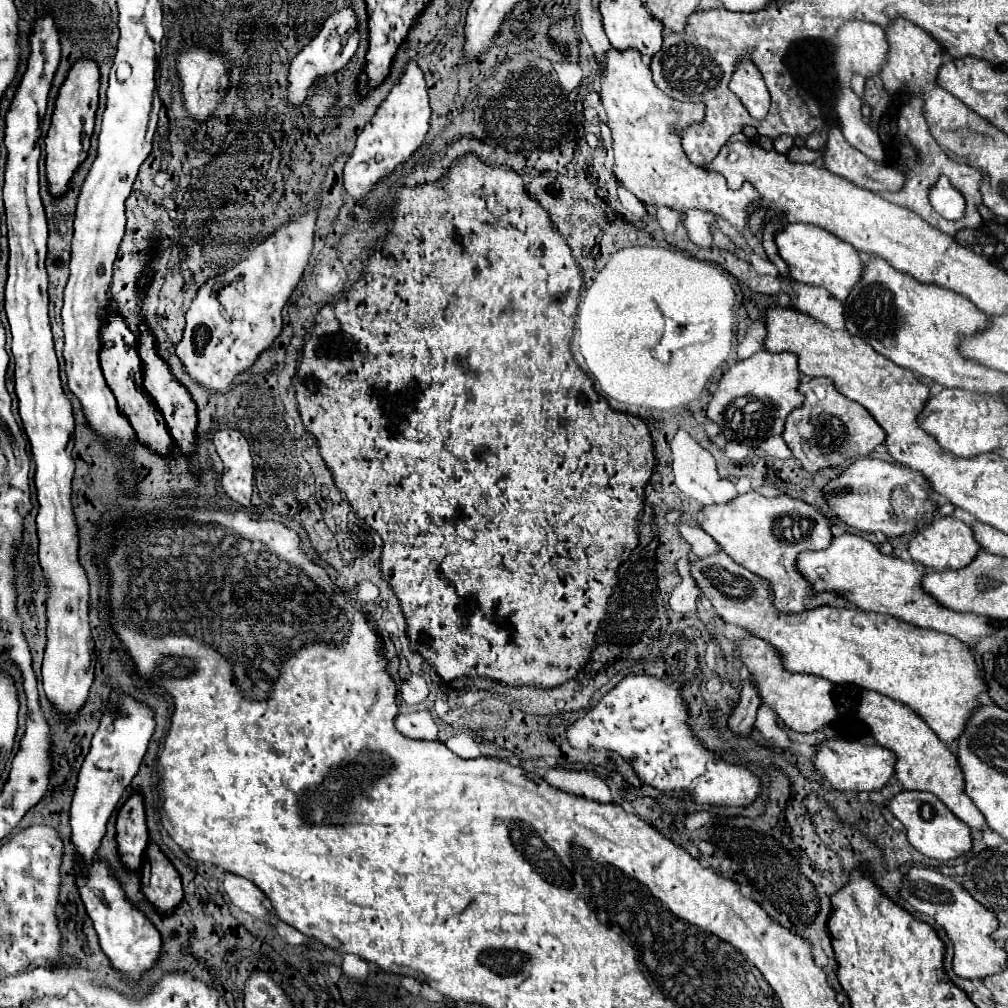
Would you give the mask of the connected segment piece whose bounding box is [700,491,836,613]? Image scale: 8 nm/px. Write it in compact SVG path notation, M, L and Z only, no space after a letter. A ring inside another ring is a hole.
M756 491L738 495L736 499L720 505L706 505L700 511L700 527L728 553L738 565L768 579L774 591L774 607L784 613L806 611L818 605L832 603L836 595L814 593L804 577L796 569L796 557L806 549L826 549L832 541L832 533L826 517L812 505L792 499L788 495L764 497ZM812 597L806 605L804 599Z

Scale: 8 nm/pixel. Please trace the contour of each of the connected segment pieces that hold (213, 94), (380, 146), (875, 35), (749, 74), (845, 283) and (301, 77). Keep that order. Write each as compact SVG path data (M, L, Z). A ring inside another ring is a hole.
M190 49L178 57L178 75L188 113L196 121L206 121L216 109L216 103L222 99L222 91L228 89L228 63L218 55L206 53L204 49Z
M410 61L398 83L390 89L384 103L378 107L372 121L358 135L356 147L344 167L344 187L354 199L364 199L372 185L392 173L400 163L404 163L422 143L428 133L430 123L430 105L426 93L424 73L416 61Z
M848 21L836 33L836 65L864 77L878 75L884 65L888 43L884 29L876 23Z
M742 59L738 63L738 69L732 75L730 91L734 91L748 113L754 119L764 119L770 109L770 93L764 85L764 79L760 71L750 63L750 59Z
M806 223L784 225L784 229L776 231L774 241L778 245L780 257L790 267L792 279L798 281L798 283L824 287L836 299L844 301L848 297L852 285L860 279L864 263L860 261L858 251L852 245L844 243L842 239L836 239L836 235L822 231L820 227L812 227L812 225L806 225Z
M344 7L344 9L340 9L340 11L334 11L334 13L326 19L326 23L324 23L324 27L320 29L320 33L310 41L310 45L304 47L304 49L292 59L290 75L288 75L288 81L290 81L290 87L288 87L288 105L290 105L290 107L302 105L304 99L306 99L308 87L310 87L318 77L340 71L340 69L350 61L350 57L356 53L358 43L360 43L360 33L358 33L358 19L356 19L354 9L352 9L352 7Z

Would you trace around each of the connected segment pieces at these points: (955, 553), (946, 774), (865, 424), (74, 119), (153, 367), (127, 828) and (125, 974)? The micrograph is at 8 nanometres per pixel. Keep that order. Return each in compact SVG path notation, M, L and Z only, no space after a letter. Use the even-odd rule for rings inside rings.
M936 517L936 519L932 519L932 523L928 523L922 531L918 531L910 539L908 551L910 551L912 559L916 563L924 565L926 569L932 569L932 571L950 571L950 569L962 569L962 567L966 567L976 557L976 553L980 551L980 547L974 541L974 533L972 533L972 529L966 523L956 521L954 517Z
M862 691L856 705L856 717L868 725L878 745L890 749L896 755L894 769L904 789L936 793L944 801L944 805L952 813L956 813L968 827L988 829L988 825L984 823L984 815L976 809L976 805L964 791L964 777L958 767L956 755L946 747L946 743L942 743L936 737L936 733L914 711L910 711L906 705L896 703L880 693Z
M810 379L808 383L802 383L798 391L804 395L804 405L788 415L782 437L808 473L816 473L818 469L830 465L848 465L854 459L872 453L874 447L886 439L886 433L874 421L868 409L856 401L848 401L842 393L836 391L830 379Z
M82 57L68 69L66 81L62 83L52 115L52 125L46 135L46 175L50 193L54 197L62 195L66 191L68 181L72 179L78 165L84 161L88 147L90 147L90 135L94 129L94 113L98 109L98 87L100 87L100 69L98 63L90 57Z
M140 321L140 327L138 329L140 329L140 335L138 335L138 351L140 351L140 359L144 363L144 387L152 395L152 399L156 401L156 407L162 411L172 439L180 445L180 449L184 453L188 453L188 451L192 451L194 439L196 439L196 435L194 435L196 423L198 423L198 419L196 419L196 403L194 403L190 391L172 375L170 365L158 355L156 337L148 329L146 321Z
M132 795L116 819L116 843L118 855L128 871L138 871L142 865L142 855L148 845L148 831L144 821L144 805L140 795Z
M94 861L88 867L88 875L76 875L76 885L80 889L80 897L84 901L86 913L90 915L94 929L100 939L100 947L108 957L112 969L116 969L124 981L138 983L146 971L150 971L160 957L162 939L154 925L132 905L126 901L120 883L112 877L106 863Z

